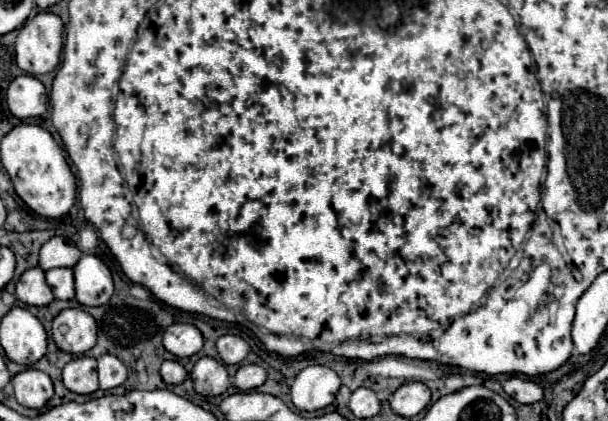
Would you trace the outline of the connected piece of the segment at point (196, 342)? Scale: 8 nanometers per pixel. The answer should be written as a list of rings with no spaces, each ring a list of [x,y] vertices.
[[[171,324],[163,334],[163,344],[173,356],[185,358],[203,348],[203,336],[193,324]]]

